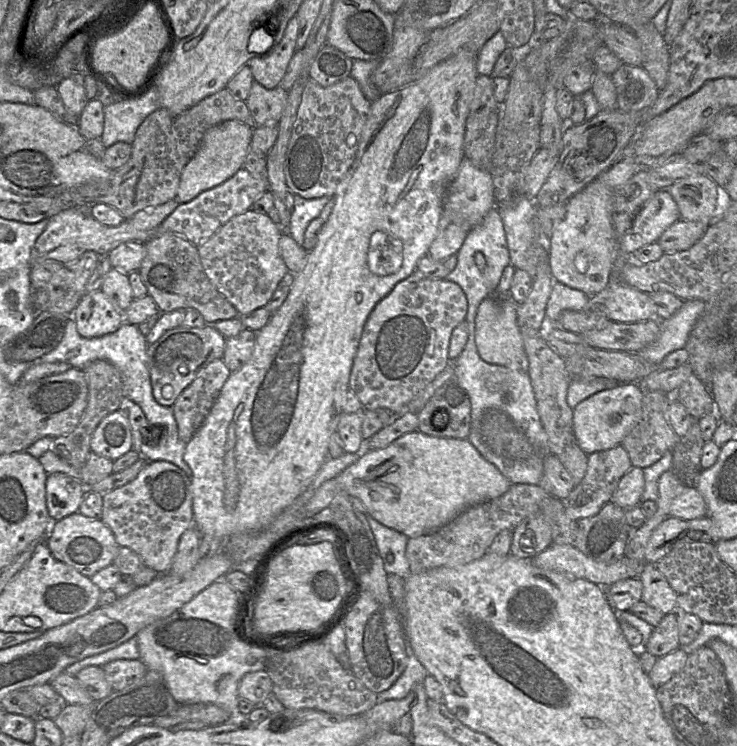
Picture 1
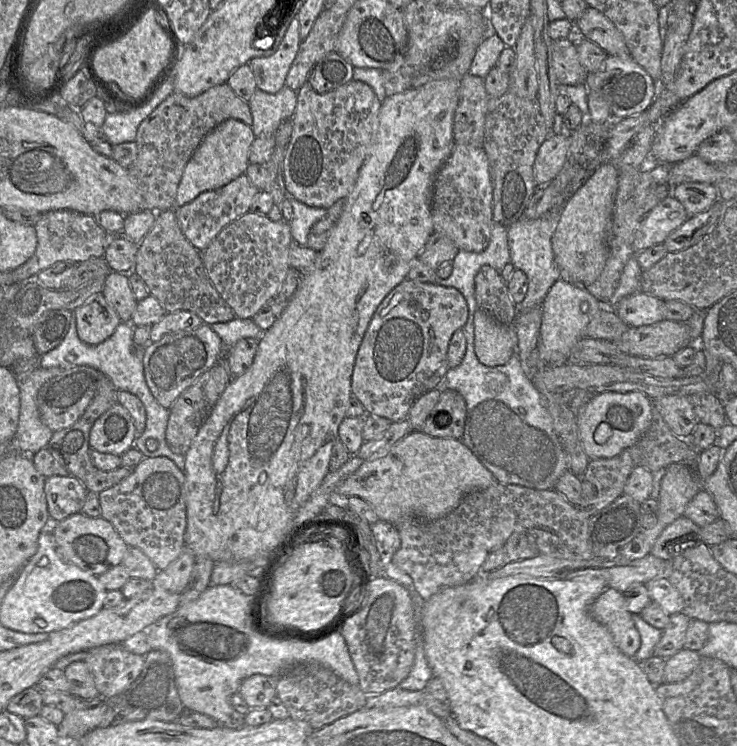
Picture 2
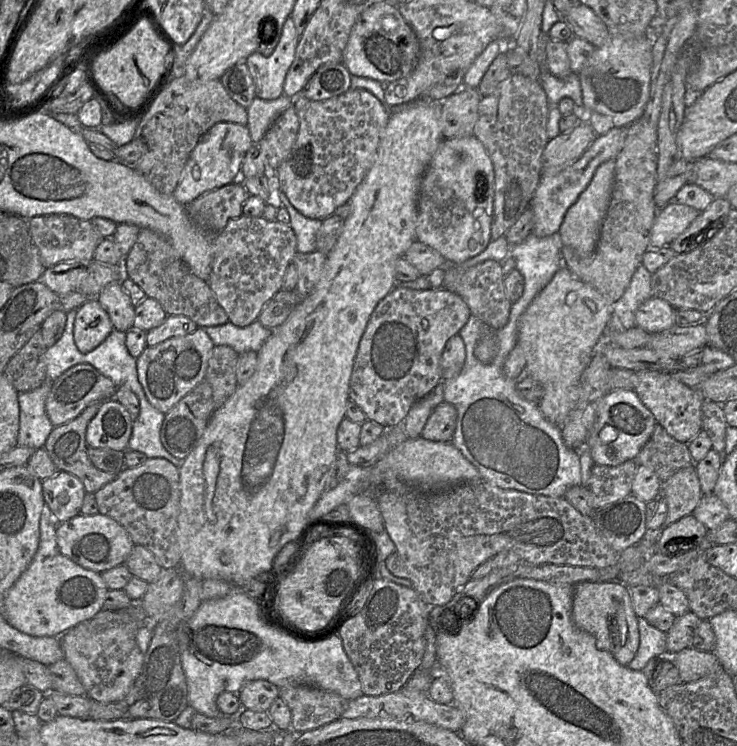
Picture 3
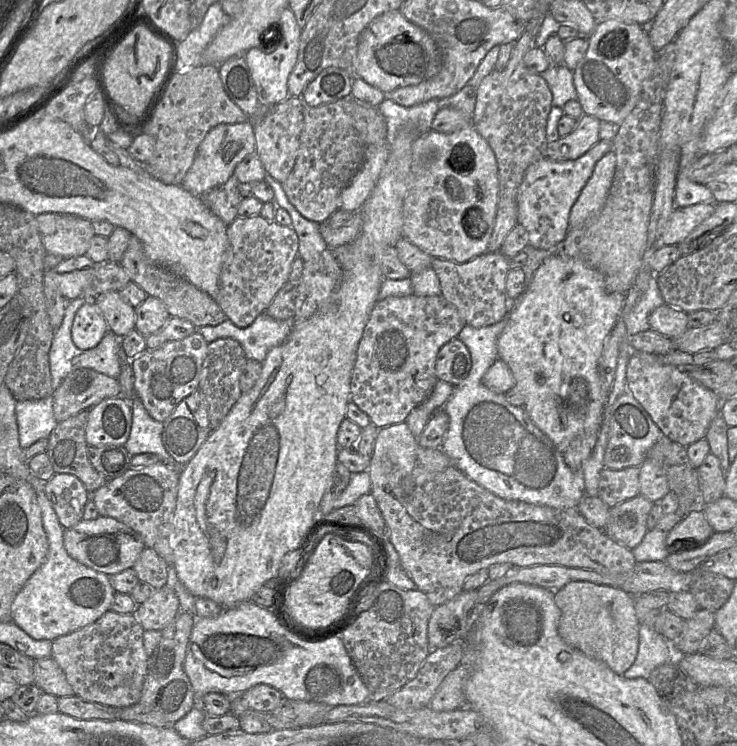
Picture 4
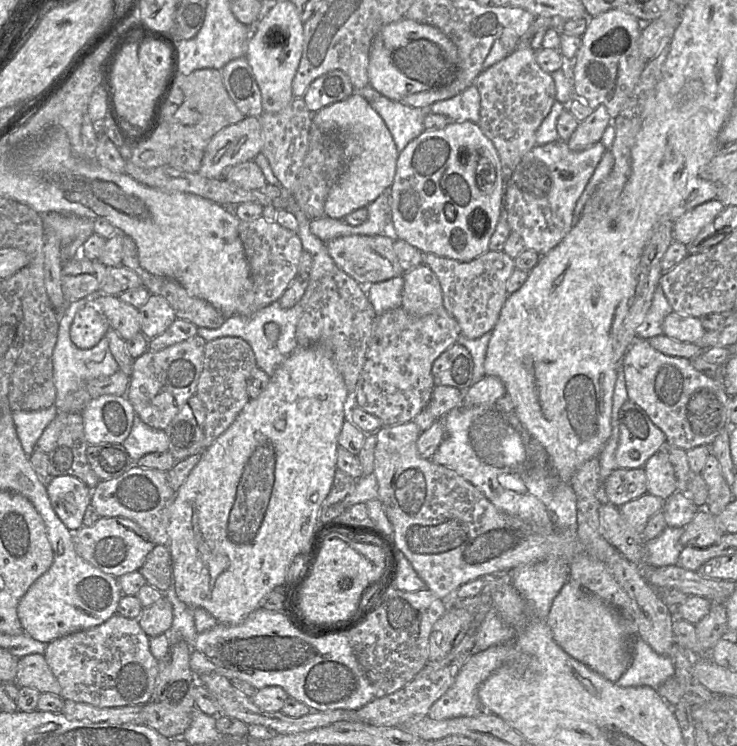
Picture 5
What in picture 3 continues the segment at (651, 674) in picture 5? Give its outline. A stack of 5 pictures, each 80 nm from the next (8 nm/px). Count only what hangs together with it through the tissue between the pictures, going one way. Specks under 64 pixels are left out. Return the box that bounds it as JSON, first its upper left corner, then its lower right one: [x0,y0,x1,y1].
[627,617,666,671]

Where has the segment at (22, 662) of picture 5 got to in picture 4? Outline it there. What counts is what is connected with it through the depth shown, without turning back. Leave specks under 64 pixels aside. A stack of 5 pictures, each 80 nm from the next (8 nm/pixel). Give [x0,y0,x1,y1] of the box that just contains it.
[33,657,75,698]

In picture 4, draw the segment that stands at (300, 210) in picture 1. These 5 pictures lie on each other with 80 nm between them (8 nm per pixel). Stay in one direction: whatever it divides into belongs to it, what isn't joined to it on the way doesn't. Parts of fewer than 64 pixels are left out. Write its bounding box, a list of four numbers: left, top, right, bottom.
[264,170,329,263]

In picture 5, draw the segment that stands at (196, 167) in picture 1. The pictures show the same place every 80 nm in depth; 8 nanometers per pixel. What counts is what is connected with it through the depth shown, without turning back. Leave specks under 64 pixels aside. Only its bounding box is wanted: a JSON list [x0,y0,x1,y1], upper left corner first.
[198,117,263,179]

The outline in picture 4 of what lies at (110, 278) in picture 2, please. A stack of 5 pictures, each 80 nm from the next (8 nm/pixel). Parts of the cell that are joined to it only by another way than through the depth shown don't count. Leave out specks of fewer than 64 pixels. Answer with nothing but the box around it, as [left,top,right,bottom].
[88,291,135,338]

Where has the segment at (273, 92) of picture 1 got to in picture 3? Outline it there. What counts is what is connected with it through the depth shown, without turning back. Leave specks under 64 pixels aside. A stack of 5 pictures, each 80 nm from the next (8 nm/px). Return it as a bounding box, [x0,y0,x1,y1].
[247,94,294,142]

